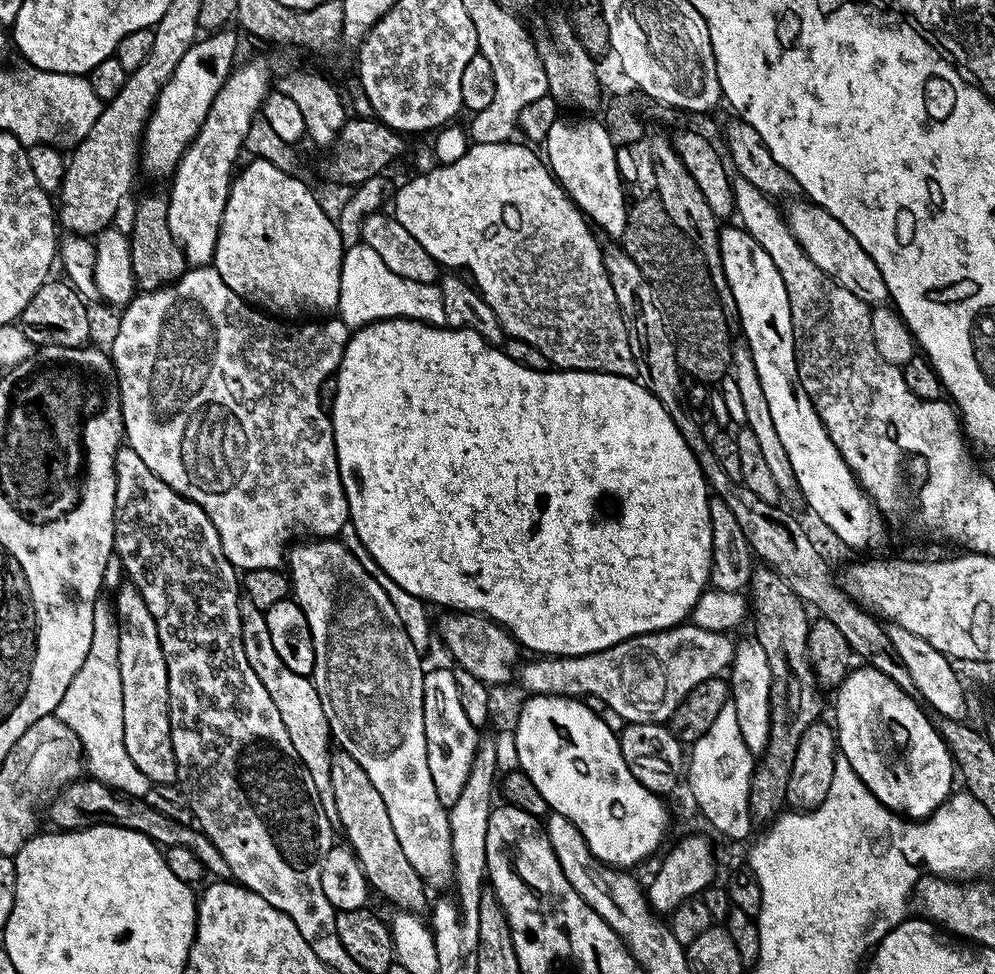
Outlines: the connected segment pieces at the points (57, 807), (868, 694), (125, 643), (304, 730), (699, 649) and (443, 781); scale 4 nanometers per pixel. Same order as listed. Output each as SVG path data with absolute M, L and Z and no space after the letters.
M81 778L73 780L72 783L64 785L55 793L52 805L48 808L48 820L53 829L75 830L77 828L89 828L99 824L109 824L110 826L122 826L126 830L134 830L146 834L158 846L173 848L174 846L186 846L186 850L194 850L198 858L204 863L205 873L212 878L231 877L230 866L226 866L226 858L210 842L210 838L205 832L201 832L199 827L192 824L183 824L174 818L166 818L164 814L158 814L154 806L150 806L145 800L138 796L128 796L125 792L118 792L111 788L109 784L104 784L101 780L91 778Z
M857 666L848 673L847 678L835 689L836 692L836 720L834 719L834 727L836 729L836 738L838 741L839 755L846 758L846 762L850 762L850 766L854 770L854 774L858 774L858 778L862 778L864 785L870 790L870 794L874 794L874 798L878 798L878 802L882 802L882 806L886 806L891 812L898 813L899 816L909 820L924 820L930 814L934 814L934 810L938 810L938 806L942 806L944 801L952 795L954 785L952 785L952 772L954 776L954 761L947 745L944 744L943 738L937 731L937 725L928 721L928 716L923 712L925 709L919 703L908 697L909 693L901 688L895 680L889 678L886 674L879 672L877 668L871 666Z
M124 582L115 589L114 607L120 627L118 674L122 678L122 726L126 754L130 754L130 762L146 774L149 785L176 784L176 759L168 713L168 671L166 658L162 654L162 642L158 642L154 614L150 614L150 606L146 606L142 594L131 582Z
M246 598L240 601L240 617L242 618L242 646L246 650L246 658L258 674L258 678L266 686L266 694L274 698L274 706L278 706L278 714L282 714L282 722L286 722L286 734L290 734L290 742L294 742L294 750L298 758L310 770L310 778L314 778L314 786L318 786L318 794L322 798L322 806L326 814L336 815L334 806L334 790L330 786L330 766L334 744L331 732L328 731L326 710L322 706L322 698L318 698L318 690L311 679L302 674L294 674L278 658L278 650L274 650L274 642L270 642L270 630L266 626L265 609L254 606Z
M685 622L665 632L623 640L594 654L532 658L529 664L519 665L518 680L520 676L525 693L533 696L601 700L604 708L622 714L625 724L667 725L694 686L721 675L731 665L736 653L732 638L729 633L702 630L702 626Z
M439 666L424 673L422 710L426 730L426 762L430 762L430 778L434 778L434 790L438 790L438 798L445 808L450 809L454 802L458 802L458 794L462 794L466 778L470 778L470 766L474 766L474 754L481 741L478 729L472 725L470 718L466 718L466 710L462 710L462 702L458 698L458 682L454 682L454 671L451 667Z

